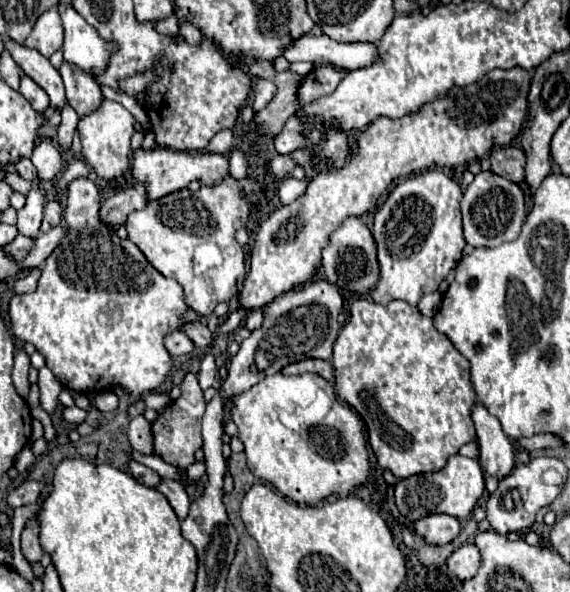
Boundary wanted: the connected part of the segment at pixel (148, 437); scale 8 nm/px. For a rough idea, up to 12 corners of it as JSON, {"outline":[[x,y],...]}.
{"outline":[[136,416],[128,440],[140,454],[154,454],[150,422]]}

